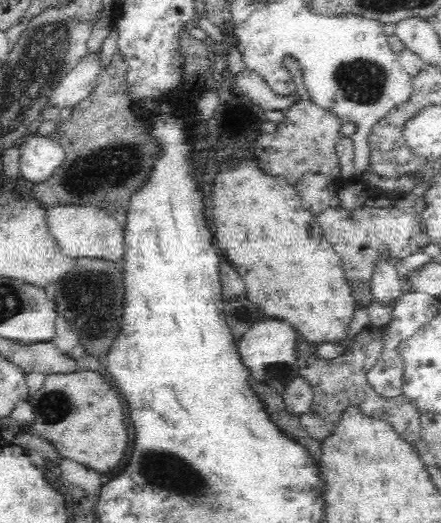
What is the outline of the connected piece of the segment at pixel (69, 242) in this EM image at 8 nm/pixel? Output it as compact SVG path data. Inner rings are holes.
M53 204L47 208L49 232L57 239L63 255L71 259L87 258L115 262L124 254L124 236L121 224L110 210L97 206L75 206L75 204Z

